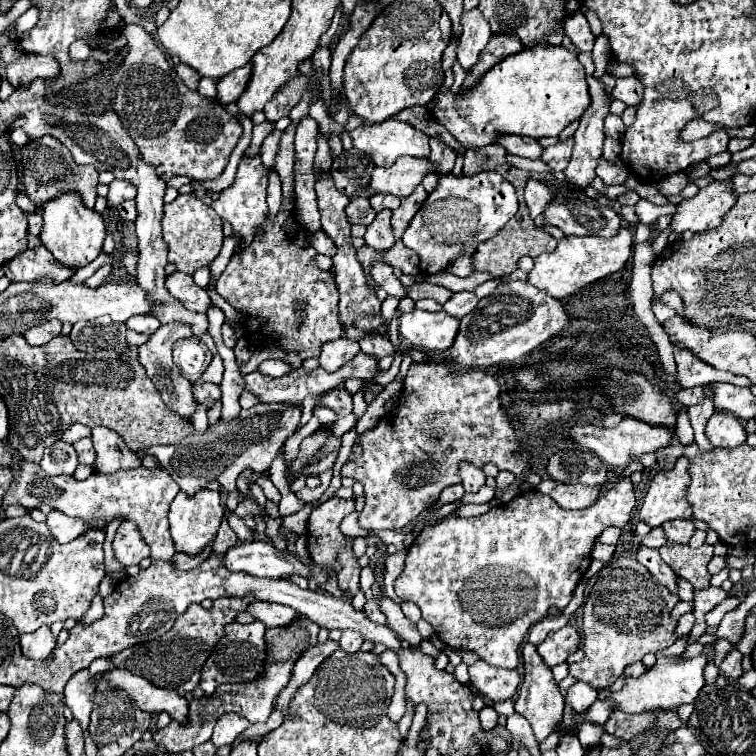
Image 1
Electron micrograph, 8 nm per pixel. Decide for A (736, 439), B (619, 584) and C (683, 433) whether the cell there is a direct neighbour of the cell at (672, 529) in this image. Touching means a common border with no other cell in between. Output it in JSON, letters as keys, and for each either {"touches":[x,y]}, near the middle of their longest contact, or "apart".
{"A":"apart","B":"apart","C":"apart"}

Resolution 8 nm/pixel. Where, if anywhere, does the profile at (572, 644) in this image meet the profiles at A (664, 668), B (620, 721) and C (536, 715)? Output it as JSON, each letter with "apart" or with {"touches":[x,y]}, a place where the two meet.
{"A":"apart","B":"apart","C":{"touches":[540,658]}}

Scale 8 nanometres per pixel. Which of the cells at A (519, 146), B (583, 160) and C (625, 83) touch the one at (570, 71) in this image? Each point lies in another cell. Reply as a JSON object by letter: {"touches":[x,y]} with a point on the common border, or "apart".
{"A":{"touches":[515,134]},"B":{"touches":[589,96]},"C":"apart"}

